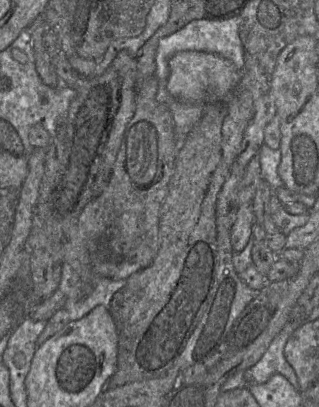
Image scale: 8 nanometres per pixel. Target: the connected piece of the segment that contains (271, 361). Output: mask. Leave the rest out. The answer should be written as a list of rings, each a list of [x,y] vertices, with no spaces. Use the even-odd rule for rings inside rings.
[[[292,319],[272,340],[261,359],[252,367],[244,371],[247,384],[262,384],[267,382],[276,373],[282,374],[299,391],[299,382],[293,367],[284,355],[285,345],[291,334],[302,324],[303,319]]]

